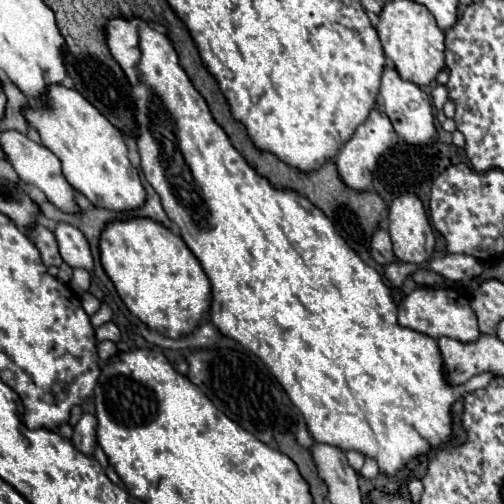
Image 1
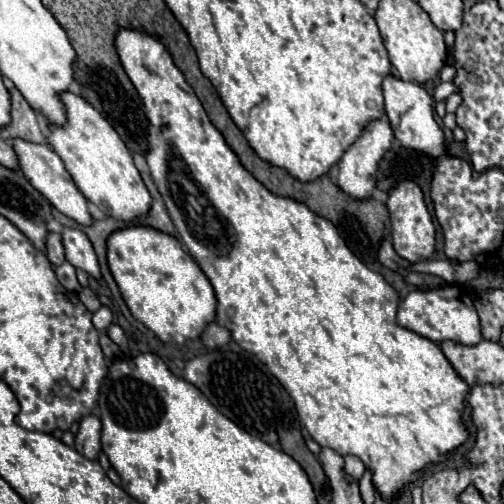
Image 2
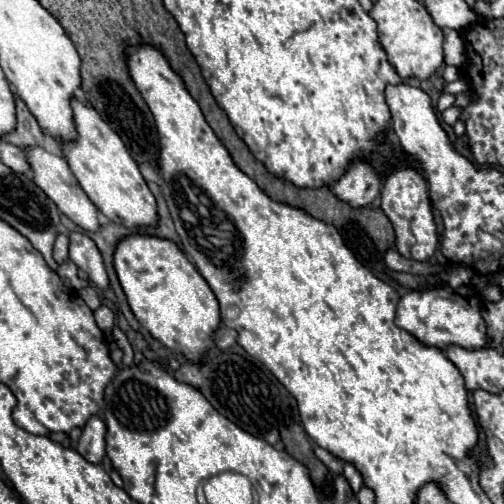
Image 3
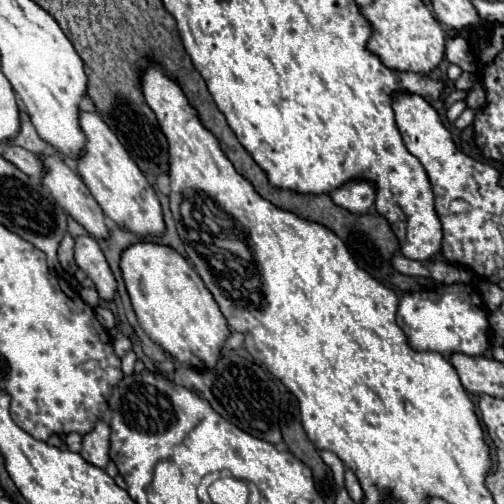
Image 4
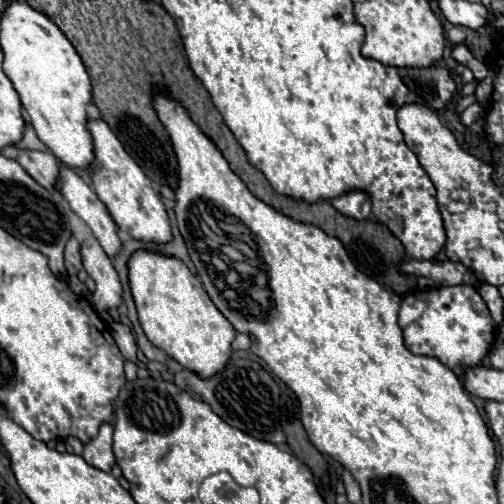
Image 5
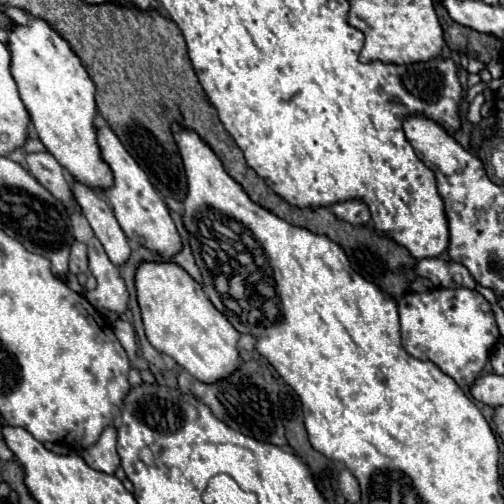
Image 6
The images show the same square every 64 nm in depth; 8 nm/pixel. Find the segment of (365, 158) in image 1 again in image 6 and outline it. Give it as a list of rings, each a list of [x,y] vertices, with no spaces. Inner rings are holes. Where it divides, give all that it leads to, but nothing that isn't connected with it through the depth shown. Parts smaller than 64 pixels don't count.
[[[352,200],[352,202],[342,202],[342,204],[334,204],[330,206],[330,210],[340,218],[350,222],[352,226],[366,226],[370,222],[370,212],[366,208],[364,202]]]

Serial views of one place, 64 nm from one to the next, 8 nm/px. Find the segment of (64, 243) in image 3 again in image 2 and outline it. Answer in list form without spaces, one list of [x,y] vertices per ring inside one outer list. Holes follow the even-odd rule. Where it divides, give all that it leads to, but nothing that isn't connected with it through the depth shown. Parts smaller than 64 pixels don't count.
[[[48,234],[48,260],[58,266],[62,264],[66,258],[64,258],[64,244],[62,244],[62,236],[60,234]]]

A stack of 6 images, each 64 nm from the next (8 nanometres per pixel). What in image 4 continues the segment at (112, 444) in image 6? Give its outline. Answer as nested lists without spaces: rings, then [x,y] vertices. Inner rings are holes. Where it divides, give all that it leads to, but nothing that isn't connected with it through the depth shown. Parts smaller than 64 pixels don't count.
[[[98,420],[94,430],[84,436],[80,456],[98,468],[106,468],[106,464],[110,460],[108,450],[110,450],[110,426],[108,426],[108,422]]]

